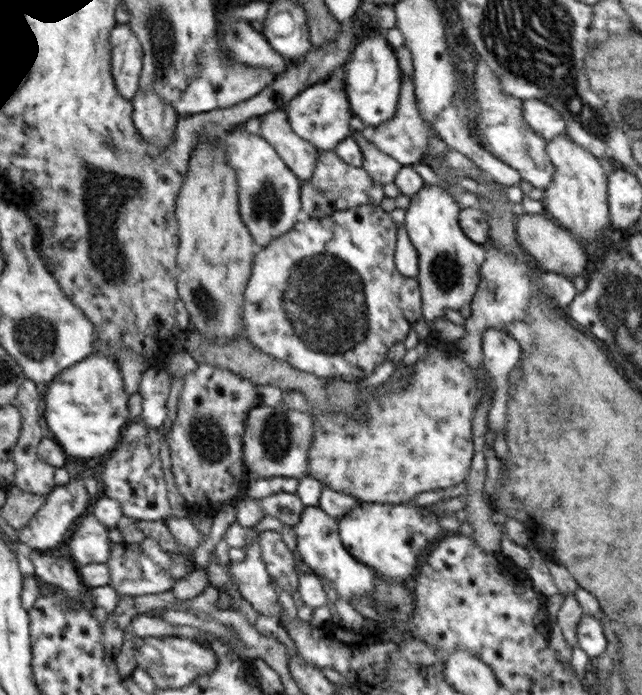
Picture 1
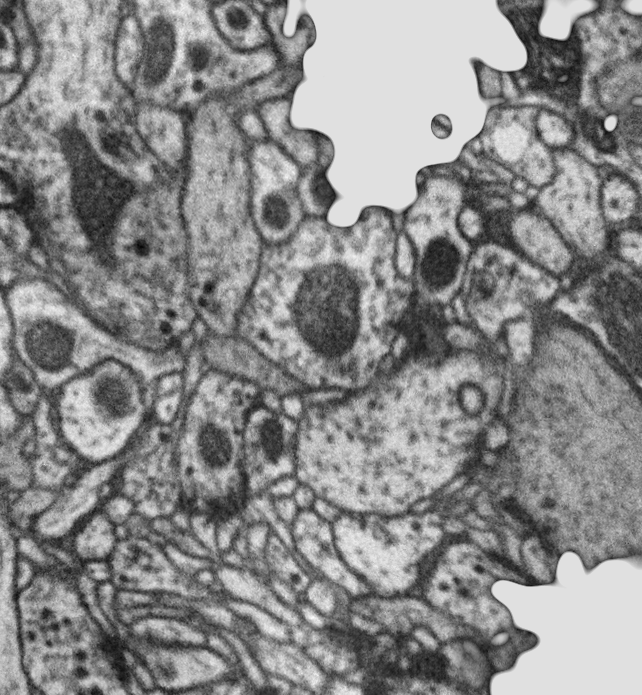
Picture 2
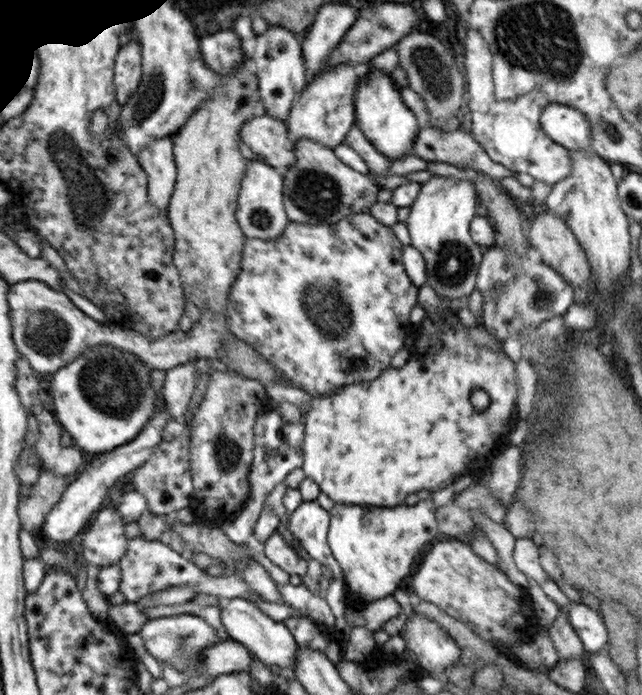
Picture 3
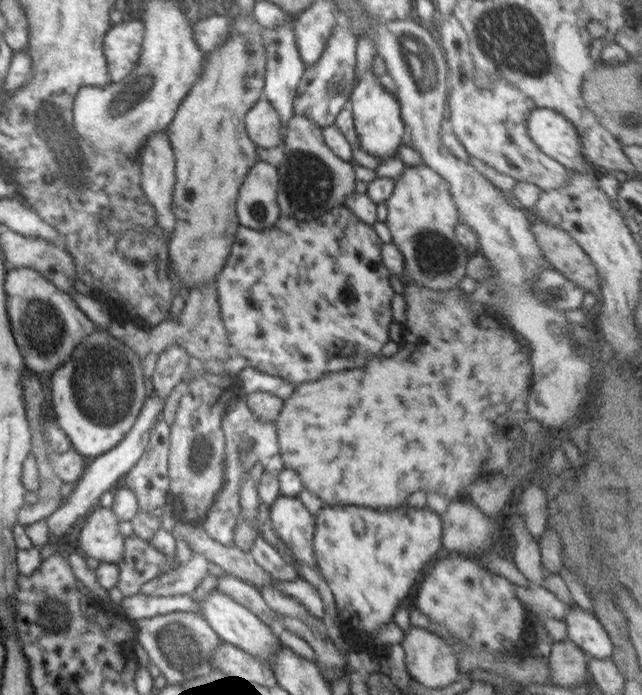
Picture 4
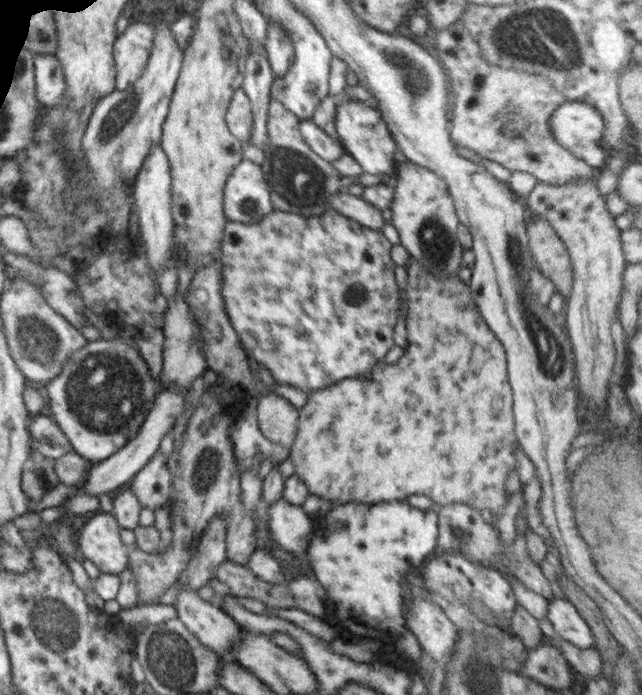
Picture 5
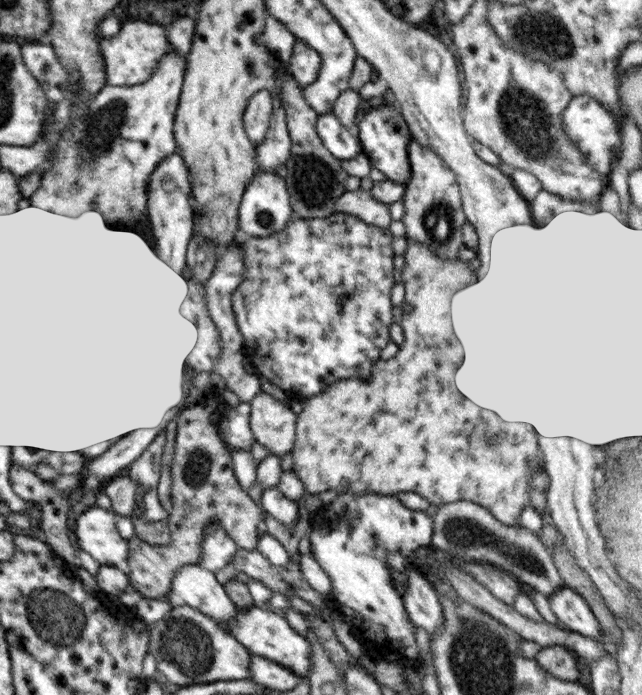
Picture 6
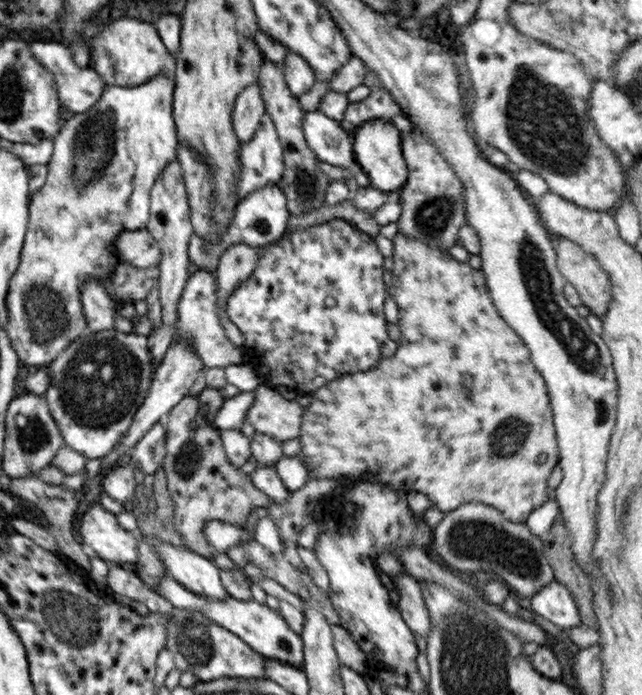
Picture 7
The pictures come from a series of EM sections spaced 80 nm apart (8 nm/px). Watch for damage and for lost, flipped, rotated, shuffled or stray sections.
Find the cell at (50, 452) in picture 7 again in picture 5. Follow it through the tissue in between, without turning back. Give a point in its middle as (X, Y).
(49, 439)

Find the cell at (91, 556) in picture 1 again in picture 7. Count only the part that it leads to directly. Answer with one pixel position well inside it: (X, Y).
(102, 531)

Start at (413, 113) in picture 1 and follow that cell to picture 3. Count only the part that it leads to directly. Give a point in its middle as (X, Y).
(457, 148)

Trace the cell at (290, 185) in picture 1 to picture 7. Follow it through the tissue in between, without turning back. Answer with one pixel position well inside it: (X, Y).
(265, 216)

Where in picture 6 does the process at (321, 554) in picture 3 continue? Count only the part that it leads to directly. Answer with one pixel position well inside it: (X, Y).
(285, 512)

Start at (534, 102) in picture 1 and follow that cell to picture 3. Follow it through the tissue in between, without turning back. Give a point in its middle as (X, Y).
(563, 125)

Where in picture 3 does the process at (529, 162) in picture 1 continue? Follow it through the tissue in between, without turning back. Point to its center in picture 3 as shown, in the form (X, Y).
(509, 131)

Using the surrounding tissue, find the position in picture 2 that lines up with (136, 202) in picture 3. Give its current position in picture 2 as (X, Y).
(145, 196)

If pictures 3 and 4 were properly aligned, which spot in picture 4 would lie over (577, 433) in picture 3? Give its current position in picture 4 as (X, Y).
(584, 409)

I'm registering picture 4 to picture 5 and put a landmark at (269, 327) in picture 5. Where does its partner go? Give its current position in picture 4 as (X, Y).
(261, 326)

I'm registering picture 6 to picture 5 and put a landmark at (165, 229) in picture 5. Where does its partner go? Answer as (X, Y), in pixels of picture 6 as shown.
(181, 231)

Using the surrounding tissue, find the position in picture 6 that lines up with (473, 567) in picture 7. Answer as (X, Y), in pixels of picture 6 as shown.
(472, 560)

